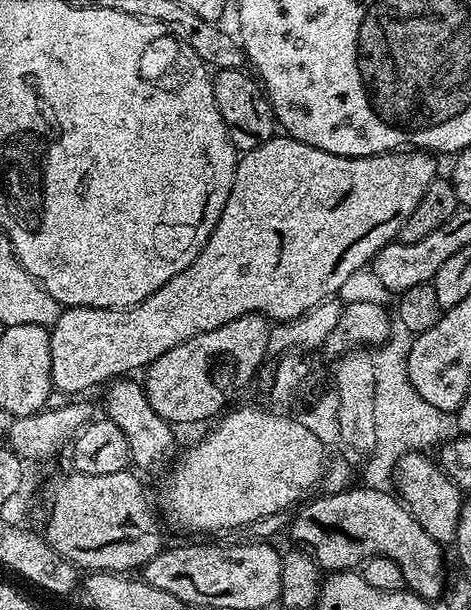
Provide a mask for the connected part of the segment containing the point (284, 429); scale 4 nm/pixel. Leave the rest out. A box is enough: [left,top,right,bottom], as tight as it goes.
[163,407,326,531]

